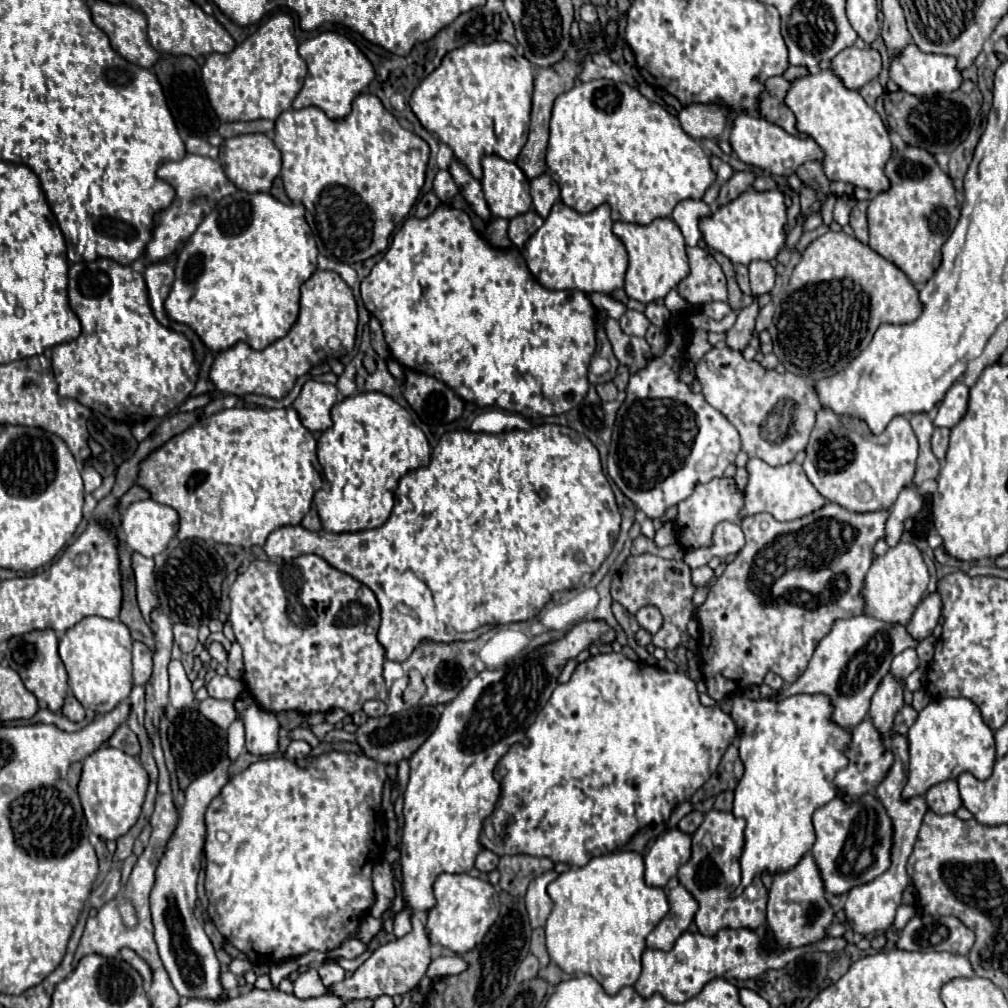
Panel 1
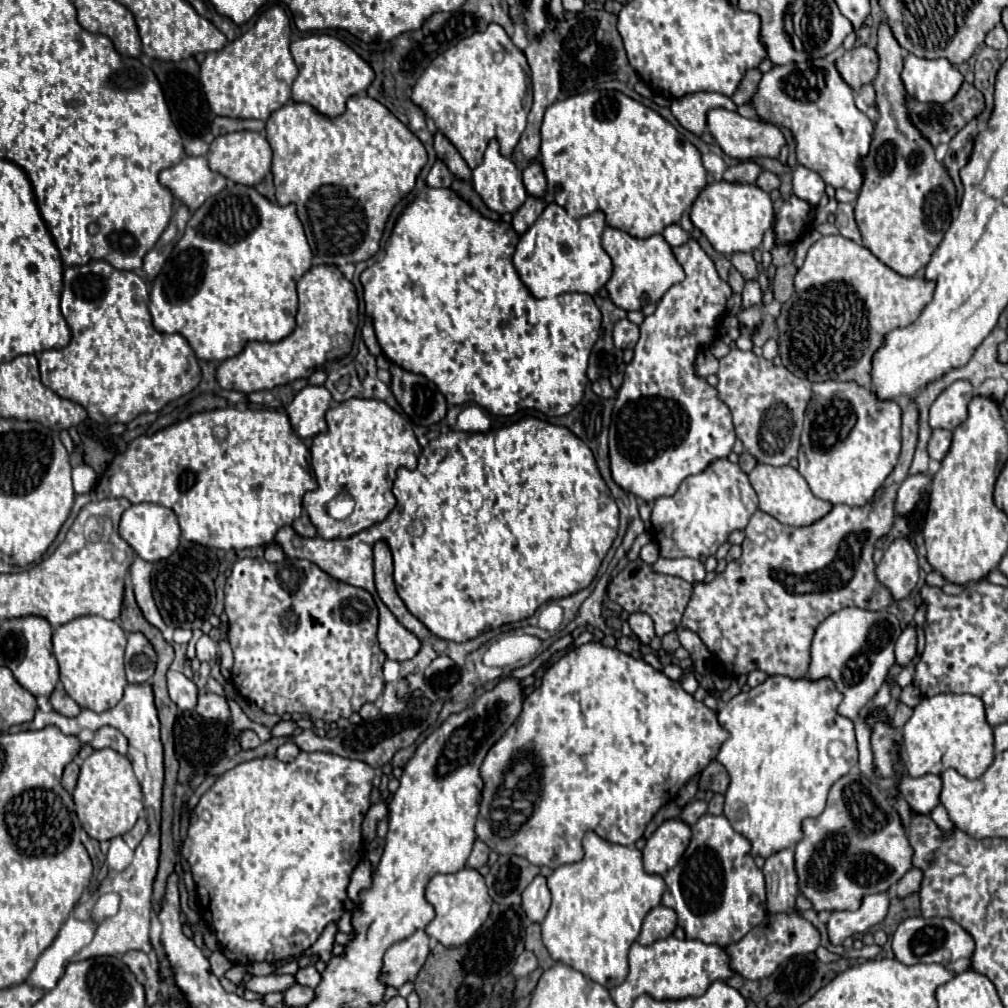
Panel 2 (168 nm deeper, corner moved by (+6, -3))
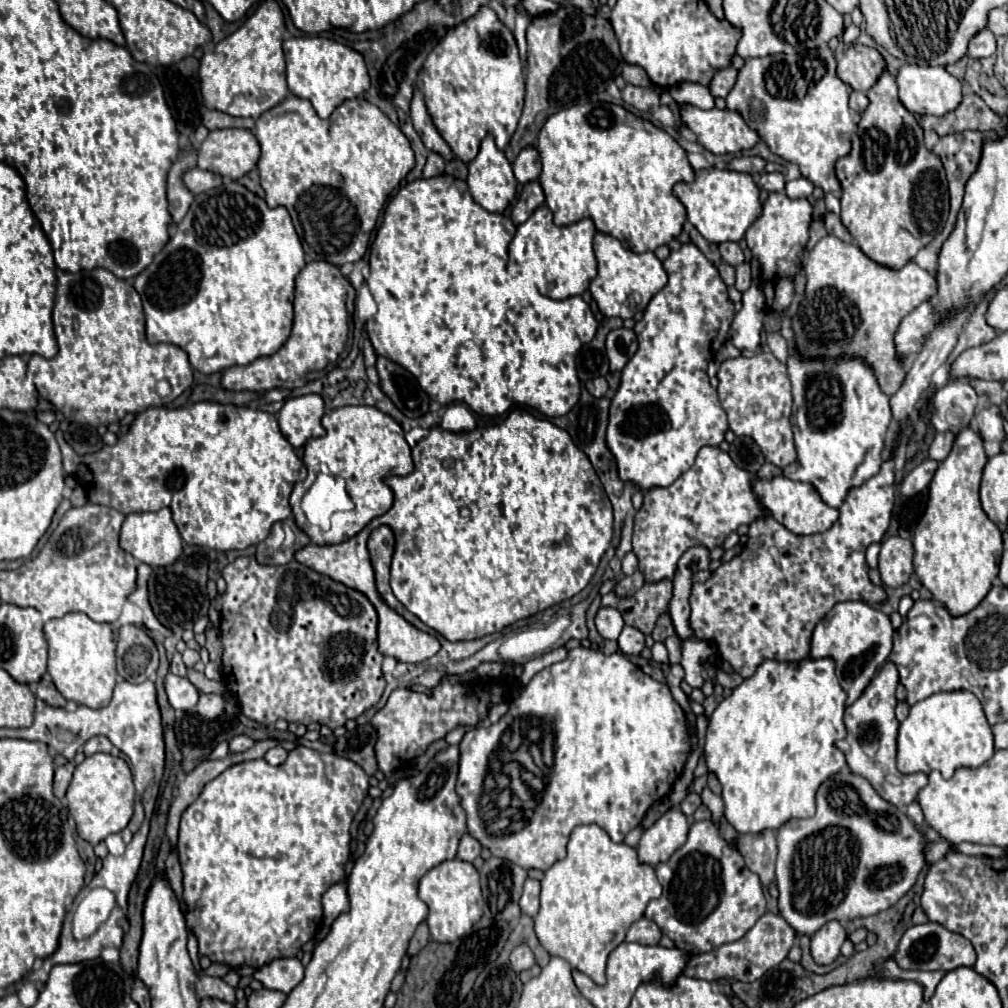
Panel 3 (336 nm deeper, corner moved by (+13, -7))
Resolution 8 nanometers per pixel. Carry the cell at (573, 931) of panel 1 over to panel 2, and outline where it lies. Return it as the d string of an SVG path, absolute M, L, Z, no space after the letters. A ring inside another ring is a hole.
M587 833L583 839L583 849L585 857L579 863L561 865L547 879L551 891L551 909L541 923L543 943L557 963L565 963L581 971L595 983L613 989L627 979L629 947L637 941L645 915L653 909L653 905L661 903L661 897L665 893L665 881L661 875L647 875L643 871L641 851L637 847L613 845L597 837L595 833Z

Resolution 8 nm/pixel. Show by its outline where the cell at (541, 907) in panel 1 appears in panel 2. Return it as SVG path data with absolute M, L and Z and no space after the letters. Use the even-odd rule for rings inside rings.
M537 875L523 891L523 909L533 923L541 923L549 911L551 895L543 875Z

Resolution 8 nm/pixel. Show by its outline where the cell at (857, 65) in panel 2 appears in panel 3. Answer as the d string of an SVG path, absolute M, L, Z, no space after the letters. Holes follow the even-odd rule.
M852 45L838 61L838 77L856 91L868 91L882 71L886 69L884 57L866 45Z

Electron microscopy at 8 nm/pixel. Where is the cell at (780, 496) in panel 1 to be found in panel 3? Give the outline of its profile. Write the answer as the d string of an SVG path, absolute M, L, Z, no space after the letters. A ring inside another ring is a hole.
M774 477L770 481L756 479L754 481L754 493L762 499L762 505L770 511L770 515L780 521L786 529L790 529L796 535L812 535L828 531L838 521L838 509L828 507L818 491L810 483L802 481L790 481L786 477Z

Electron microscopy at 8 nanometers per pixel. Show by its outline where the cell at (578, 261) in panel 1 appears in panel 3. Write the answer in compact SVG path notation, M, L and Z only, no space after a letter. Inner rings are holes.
M540 205L528 221L518 225L518 231L510 243L510 263L520 267L520 273L526 273L526 279L538 287L538 291L550 299L568 299L582 295L590 281L596 277L596 257L592 251L592 239L596 227L590 219L558 227L552 221L552 211L546 205Z

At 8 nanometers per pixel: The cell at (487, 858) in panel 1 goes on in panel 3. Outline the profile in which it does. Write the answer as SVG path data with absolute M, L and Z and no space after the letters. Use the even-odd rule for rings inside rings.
M464 833L462 839L460 839L460 845L458 845L458 859L462 859L462 861L474 861L480 855L480 849L482 849L480 843L472 835Z

